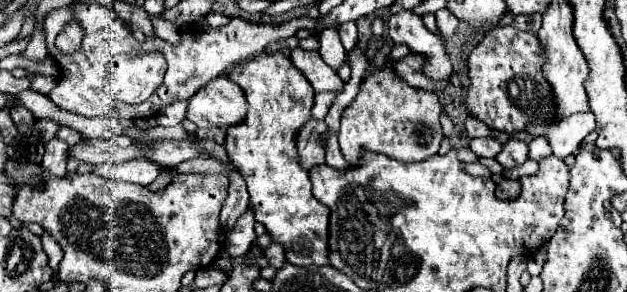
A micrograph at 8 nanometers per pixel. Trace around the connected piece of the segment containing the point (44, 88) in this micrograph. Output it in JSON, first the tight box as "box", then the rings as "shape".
{"box":[27,73,57,95],"shape":[[[29,73],[27,75],[31,79],[31,89],[43,95],[49,95],[51,89],[57,85],[57,77],[49,77],[49,75],[41,75],[41,73]]]}

